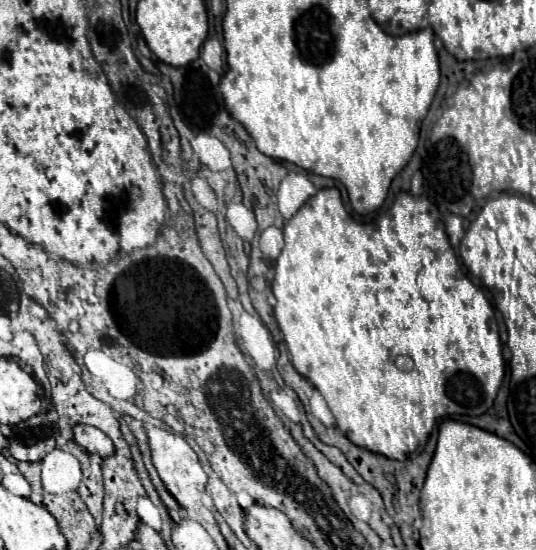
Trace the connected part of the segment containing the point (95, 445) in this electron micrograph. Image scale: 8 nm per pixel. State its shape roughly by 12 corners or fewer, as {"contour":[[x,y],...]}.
{"contour":[[74,425],[74,441],[88,453],[114,453],[110,437],[92,425]]}

